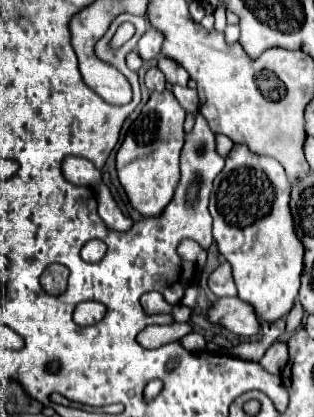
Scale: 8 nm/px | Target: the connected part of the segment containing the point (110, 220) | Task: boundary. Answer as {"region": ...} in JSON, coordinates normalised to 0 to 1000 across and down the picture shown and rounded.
{"region":[[[315,444],[303,453],[303,468],[309,468],[309,511],[315,520],[328,525],[328,535],[347,544],[347,549],[366,549],[366,554],[411,554],[424,544],[424,530],[411,520],[398,520],[385,511],[385,501],[373,496],[373,487],[360,482],[354,472],[354,458],[341,453],[341,444]]]}

